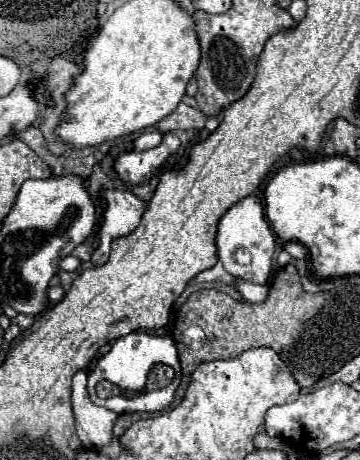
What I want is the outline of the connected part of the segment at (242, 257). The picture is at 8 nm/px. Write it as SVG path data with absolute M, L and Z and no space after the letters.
M247 196L227 210L217 230L217 256L223 262L223 268L233 278L251 280L253 284L267 284L272 273L273 252L275 252L275 234L267 224L261 200L257 196Z

